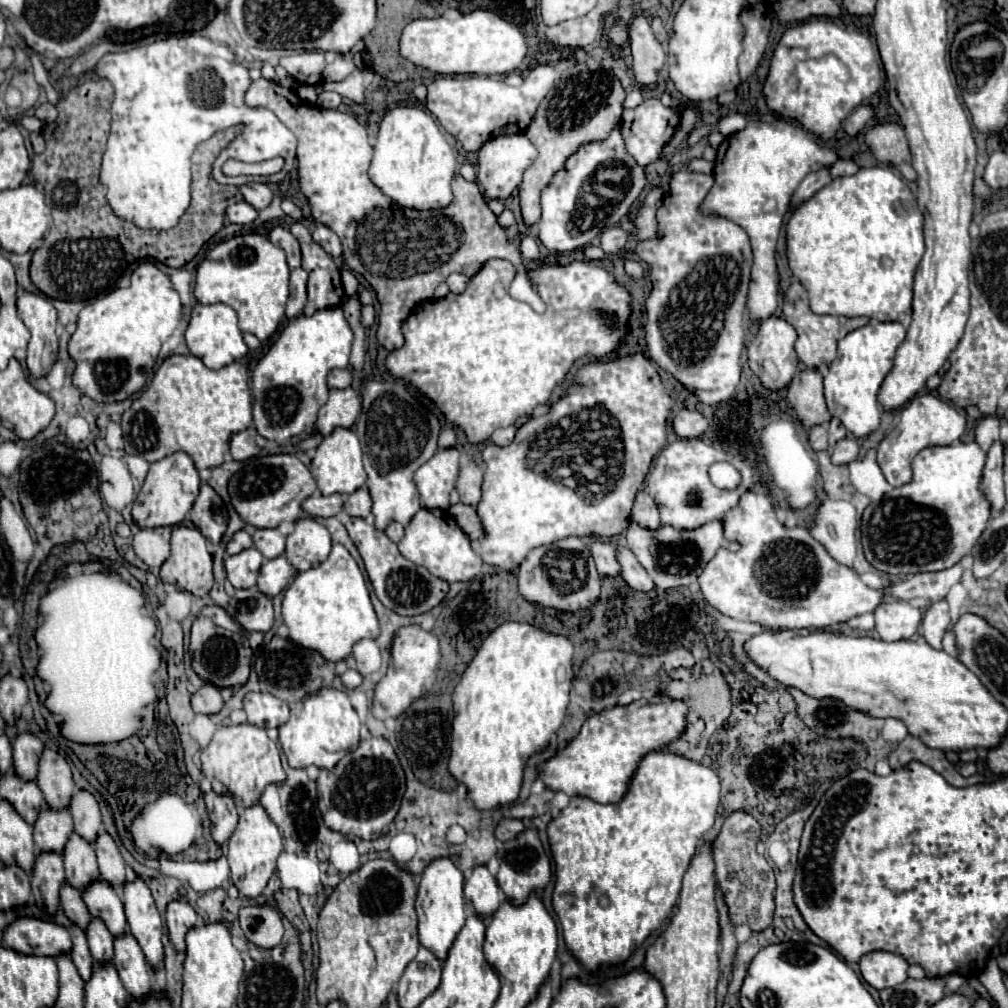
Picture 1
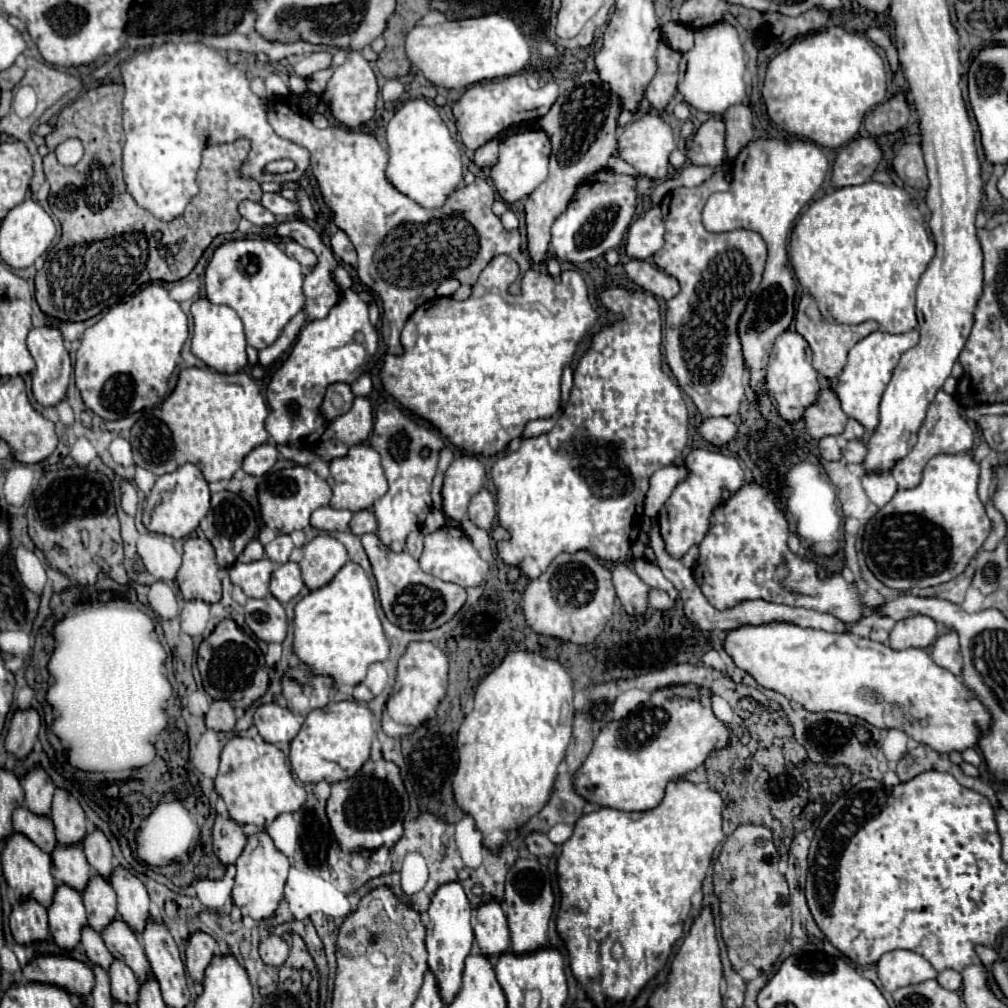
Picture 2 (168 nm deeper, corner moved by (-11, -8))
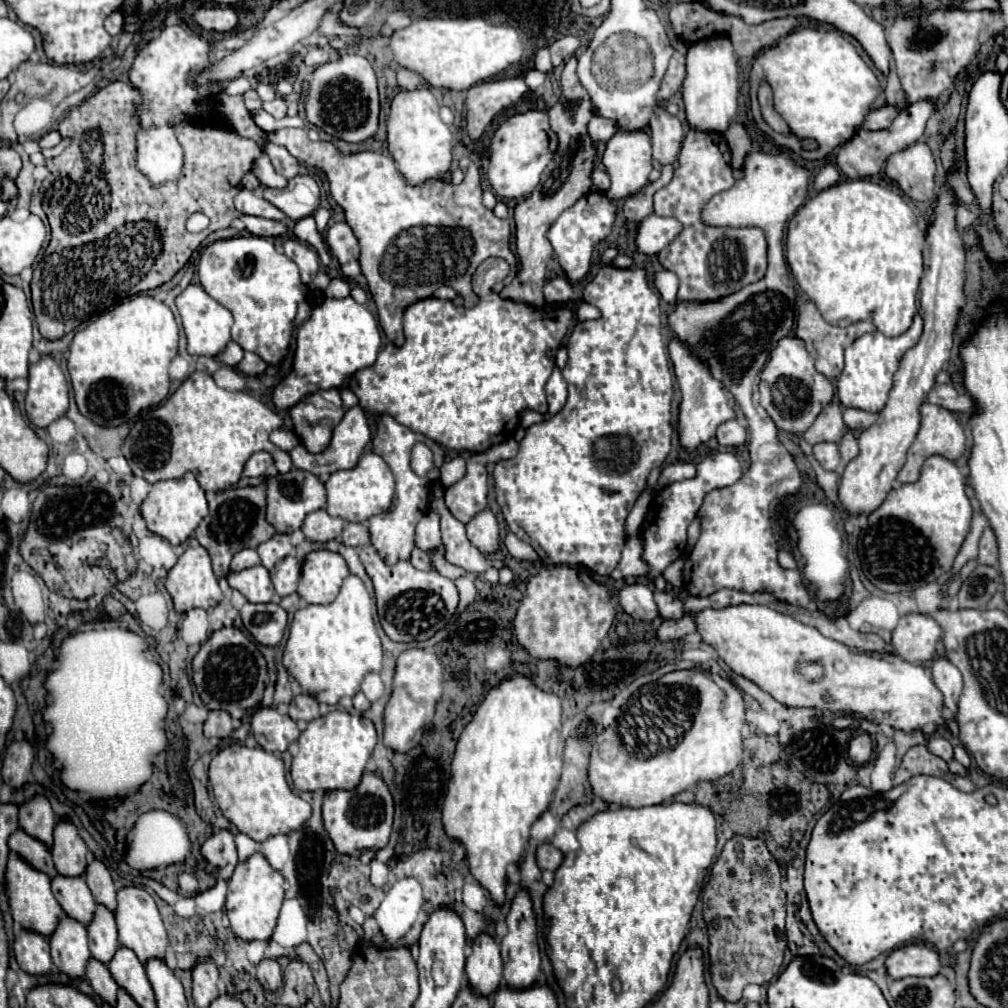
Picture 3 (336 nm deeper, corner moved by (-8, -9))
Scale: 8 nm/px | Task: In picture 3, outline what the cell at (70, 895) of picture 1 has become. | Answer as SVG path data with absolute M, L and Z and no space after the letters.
M95 957L89 959L87 963L87 979L91 983L91 987L95 989L95 993L103 999L103 1001L109 1001L113 1005L113 1001L117 999L117 989L119 985L115 983L115 979L111 977L109 969L105 963L97 961Z

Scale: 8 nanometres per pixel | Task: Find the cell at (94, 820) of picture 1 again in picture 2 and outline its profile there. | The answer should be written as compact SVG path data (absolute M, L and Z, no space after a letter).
M94 830L92 834L88 834L82 842L84 854L88 858L88 864L94 868L94 872L98 876L102 876L104 880L110 880L112 876L112 848L110 842L106 840L106 836L98 830Z

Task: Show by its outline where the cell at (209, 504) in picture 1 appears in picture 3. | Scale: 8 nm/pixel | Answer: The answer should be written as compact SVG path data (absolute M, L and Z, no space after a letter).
M265 483L245 489L225 489L209 499L209 515L195 529L197 541L209 551L215 577L229 575L229 563L243 547L259 547L275 535L273 525L265 521Z

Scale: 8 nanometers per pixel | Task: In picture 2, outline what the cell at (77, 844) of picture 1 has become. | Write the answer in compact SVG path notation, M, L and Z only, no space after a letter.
M92 876L90 884L86 886L86 890L82 894L82 900L86 906L86 914L88 914L88 926L92 930L102 932L104 924L108 924L108 920L116 920L116 916L118 916L116 894L104 878Z

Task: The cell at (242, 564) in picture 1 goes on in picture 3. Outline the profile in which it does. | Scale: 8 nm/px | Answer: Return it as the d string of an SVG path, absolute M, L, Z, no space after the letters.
M255 565L243 571L229 573L227 581L233 589L241 591L245 599L251 603L269 603L275 593L269 571L263 565Z

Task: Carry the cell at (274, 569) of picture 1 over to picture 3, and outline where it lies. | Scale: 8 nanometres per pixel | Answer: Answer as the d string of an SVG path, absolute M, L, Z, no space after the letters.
M285 557L285 561L277 563L275 569L271 571L271 581L273 581L275 593L281 597L295 593L299 573L301 573L301 561L295 557Z

